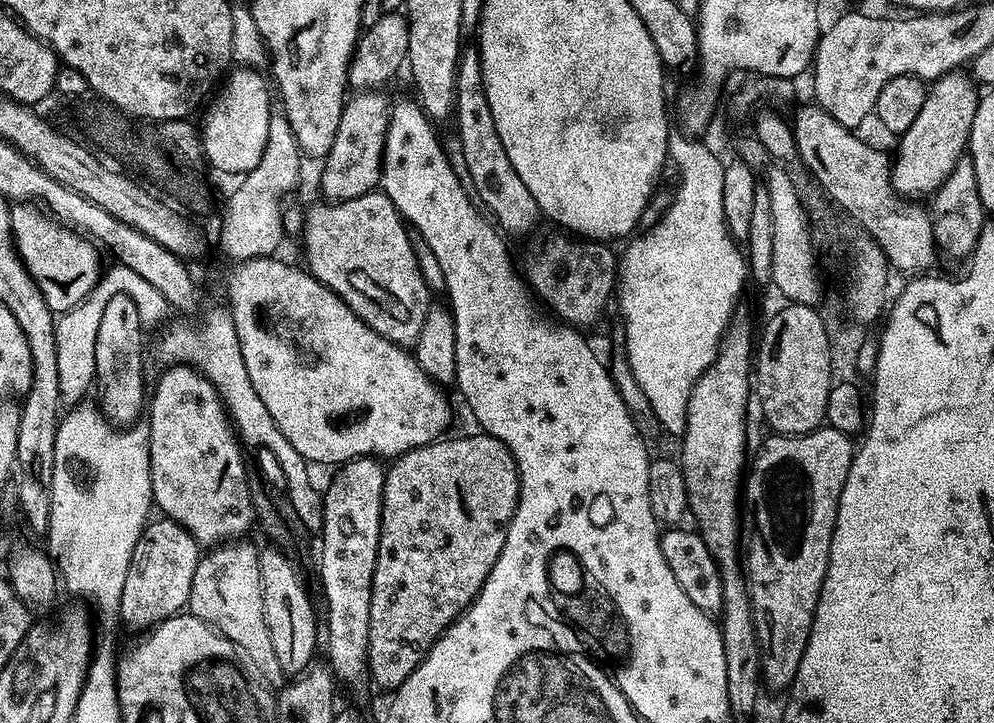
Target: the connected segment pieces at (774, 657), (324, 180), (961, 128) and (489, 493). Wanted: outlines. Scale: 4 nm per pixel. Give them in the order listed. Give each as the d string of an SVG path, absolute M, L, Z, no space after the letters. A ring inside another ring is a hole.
M821 426L816 431L806 433L804 436L770 435L768 441L756 452L756 457L751 457L750 467L746 472L746 496L752 499L752 512L756 515L756 533L752 536L752 545L746 552L746 583L748 597L752 600L752 617L756 627L756 638L760 641L760 679L765 689L773 688L780 692L791 689L794 678L798 674L798 666L802 662L802 654L806 650L806 642L812 633L814 614L818 606L818 598L822 590L822 582L826 578L826 566L830 558L830 542L836 525L836 511L842 490L846 486L846 478L850 474L850 466L854 455L854 440L849 433L839 432L837 428Z
M360 90L347 101L340 115L338 130L334 134L334 146L323 157L324 169L320 172L320 192L325 201L339 202L365 196L380 182L380 170L384 163L384 143L388 133L390 100L380 90Z
M960 84L956 96L925 95L922 110L910 126L910 130L899 133L900 149L891 161L892 184L897 193L905 198L928 198L936 192L954 166L965 155L968 146L970 126L974 126L974 114L978 100L974 95L968 96L968 88Z
M487 434L464 436L461 440L441 438L431 444L423 444L409 452L395 457L387 465L384 482L384 500L381 502L381 536L378 542L378 558L374 566L372 593L370 594L370 646L368 647L368 671L373 685L395 690L413 670L424 660L424 655L432 648L432 643L456 621L464 609L472 605L472 599L479 594L490 570L494 570L494 562L498 562L498 554L502 554L502 546L506 542L506 529L512 521L516 503L520 501L520 473L516 470L516 460L512 452L501 440Z

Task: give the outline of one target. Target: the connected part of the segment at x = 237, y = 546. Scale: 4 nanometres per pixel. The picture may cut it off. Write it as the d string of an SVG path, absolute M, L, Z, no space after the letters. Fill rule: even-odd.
M244 543L221 544L201 555L194 570L194 582L190 582L187 611L234 642L265 684L280 686L285 683L286 677L266 626L266 614L262 606L264 583L260 573L260 552L254 545Z

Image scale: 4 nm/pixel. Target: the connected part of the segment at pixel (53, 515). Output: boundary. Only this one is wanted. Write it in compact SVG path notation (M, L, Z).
M88 402L81 403L73 412L65 411L60 424L56 428L54 438L54 464L50 474L50 518L48 519L48 531L46 539L46 551L55 567L58 569L59 579L76 596L81 596L84 600L89 600L100 612L119 613L120 599L122 598L122 586L126 586L126 570L130 570L130 558L134 554L134 546L138 546L138 538L143 534L146 525L149 523L150 515L148 511L153 511L154 501L151 490L151 455L148 452L148 432L147 423L137 422L123 430L114 430L104 418L104 413L99 407L88 405Z

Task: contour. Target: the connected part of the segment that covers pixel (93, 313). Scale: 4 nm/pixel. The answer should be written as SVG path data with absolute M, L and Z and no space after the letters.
M115 266L103 273L100 281L94 286L94 290L89 294L83 302L78 306L74 306L69 312L63 313L56 321L56 353L58 354L58 386L60 387L61 401L76 400L72 402L80 402L85 399L84 396L93 387L96 378L96 367L94 366L94 342L98 342L98 326L102 323L102 312L106 310L106 304L110 302L110 298L114 298L114 294L133 295L137 290L145 287L144 280L134 272L123 266Z

